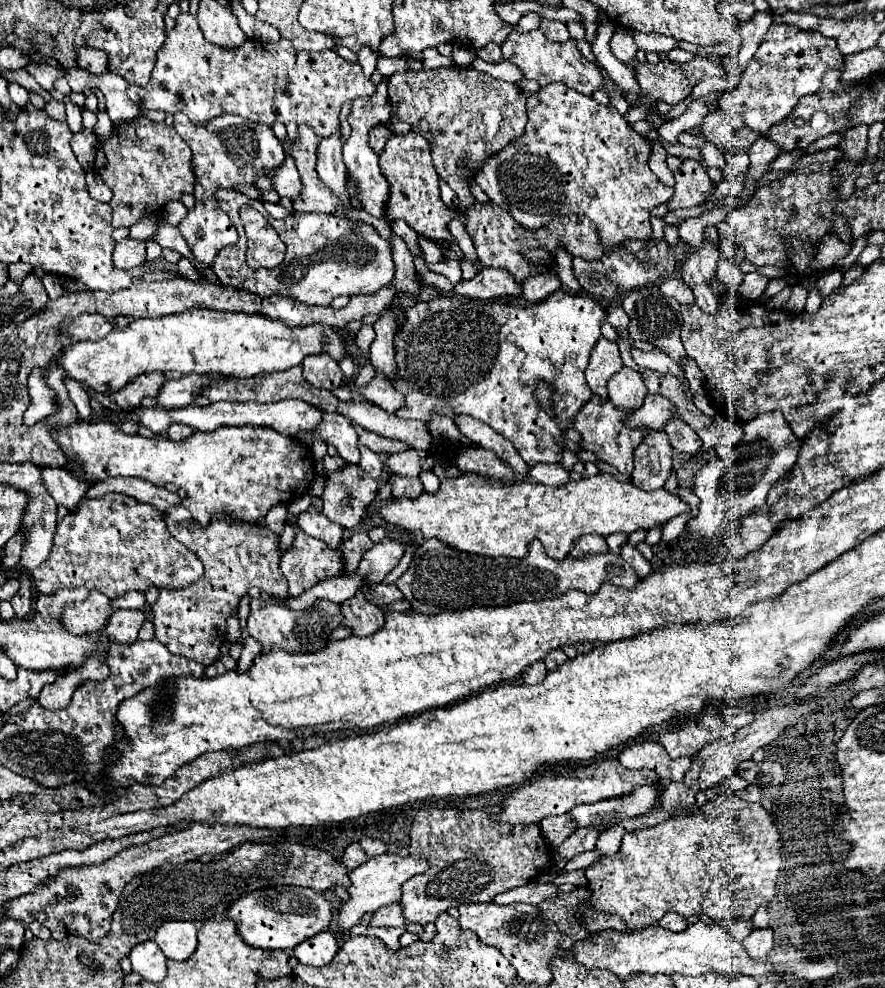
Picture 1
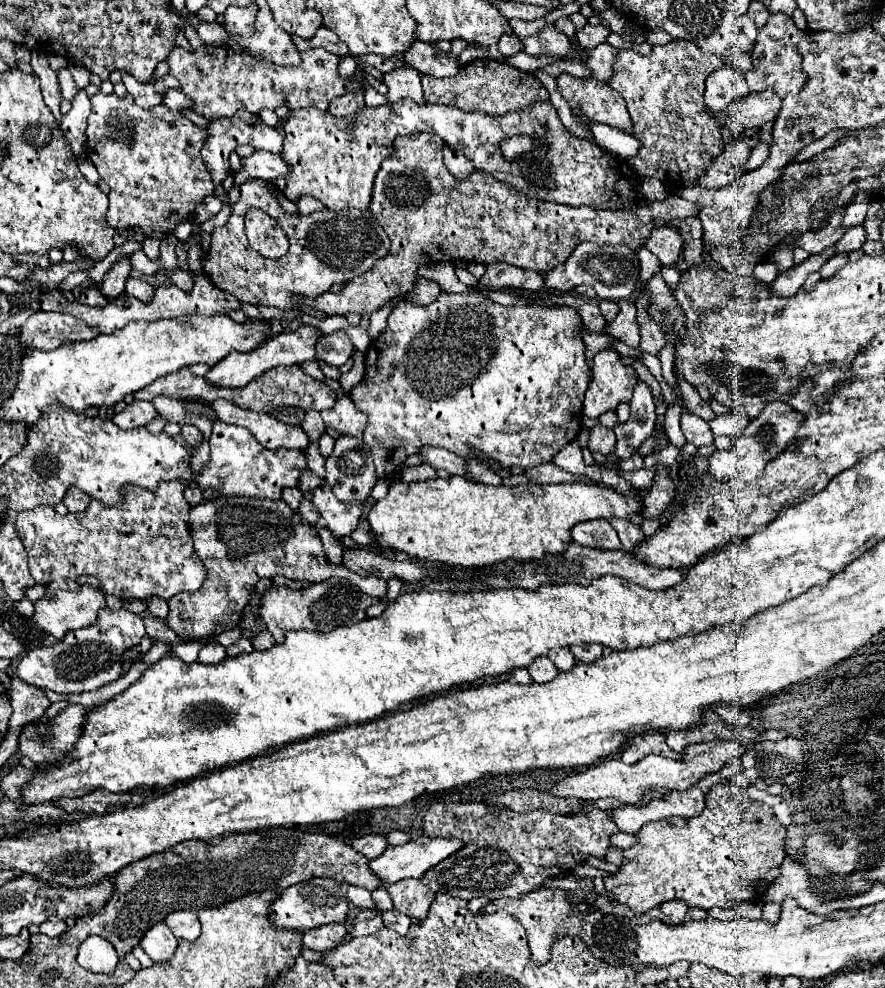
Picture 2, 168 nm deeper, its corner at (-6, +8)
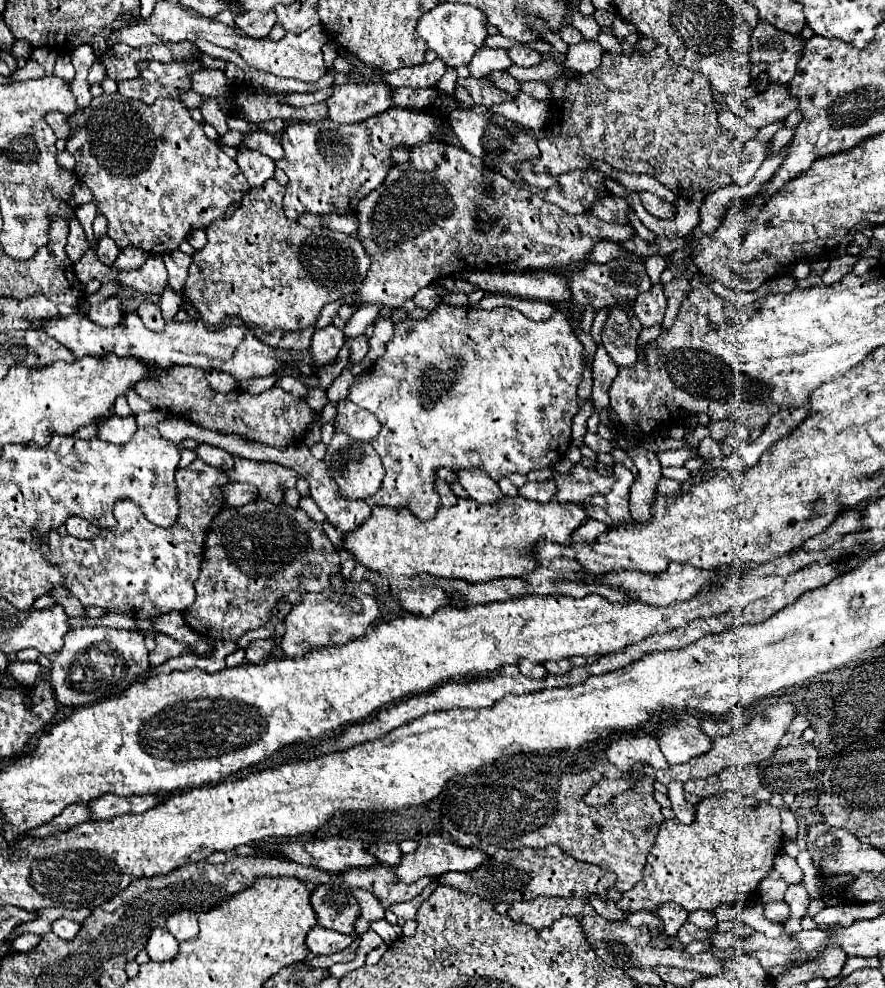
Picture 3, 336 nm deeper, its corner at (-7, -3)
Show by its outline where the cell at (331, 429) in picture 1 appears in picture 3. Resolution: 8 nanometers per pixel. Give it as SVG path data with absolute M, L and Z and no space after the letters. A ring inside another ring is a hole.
M341 399L337 403L335 429L345 431L357 441L373 441L381 431L381 423L371 411L357 407L349 399Z

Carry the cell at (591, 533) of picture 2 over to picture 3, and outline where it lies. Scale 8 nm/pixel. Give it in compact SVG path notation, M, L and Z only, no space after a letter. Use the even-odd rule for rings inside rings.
M589 517L589 519L585 519L585 523L577 531L573 531L571 541L573 543L593 543L605 531L607 531L607 525L605 523L595 521L595 519Z

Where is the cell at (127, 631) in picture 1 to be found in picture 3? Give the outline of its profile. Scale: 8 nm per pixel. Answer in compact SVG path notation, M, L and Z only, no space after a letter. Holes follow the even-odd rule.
M79 627L79 629L71 629L63 641L65 645L57 653L57 659L53 661L53 669L47 675L53 687L53 695L61 705L89 705L101 699L109 699L113 695L121 695L125 689L129 689L131 683L149 675L151 665L147 659L147 647L139 631L121 631L109 627Z

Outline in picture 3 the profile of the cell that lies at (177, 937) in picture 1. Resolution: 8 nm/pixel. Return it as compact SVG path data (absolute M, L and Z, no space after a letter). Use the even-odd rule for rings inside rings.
M179 911L173 913L167 919L167 929L173 933L173 937L177 941L189 941L195 939L199 935L199 927L197 927L197 913L193 911Z

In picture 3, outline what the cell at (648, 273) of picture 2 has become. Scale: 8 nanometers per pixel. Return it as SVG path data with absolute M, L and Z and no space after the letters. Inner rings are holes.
M653 285L651 291L637 295L637 299L633 301L633 313L637 315L637 319L641 321L643 327L651 327L663 321L667 309L667 299L663 295L663 287Z

